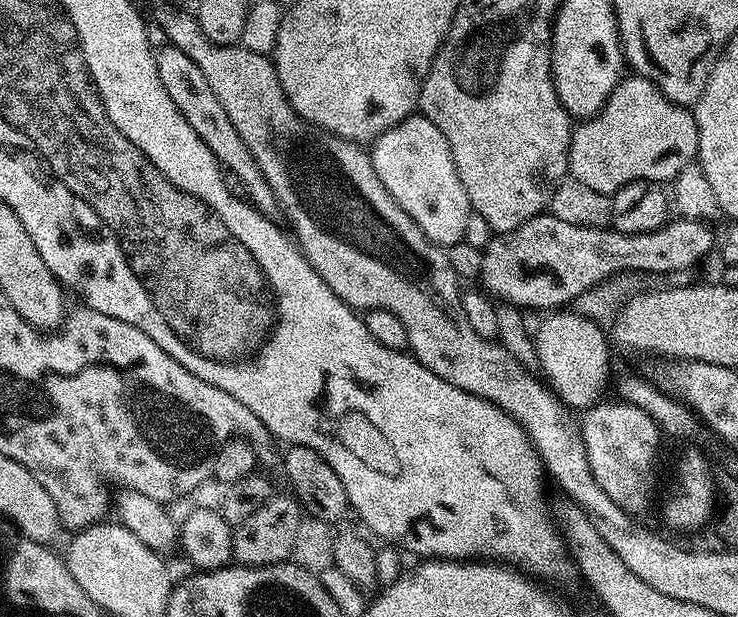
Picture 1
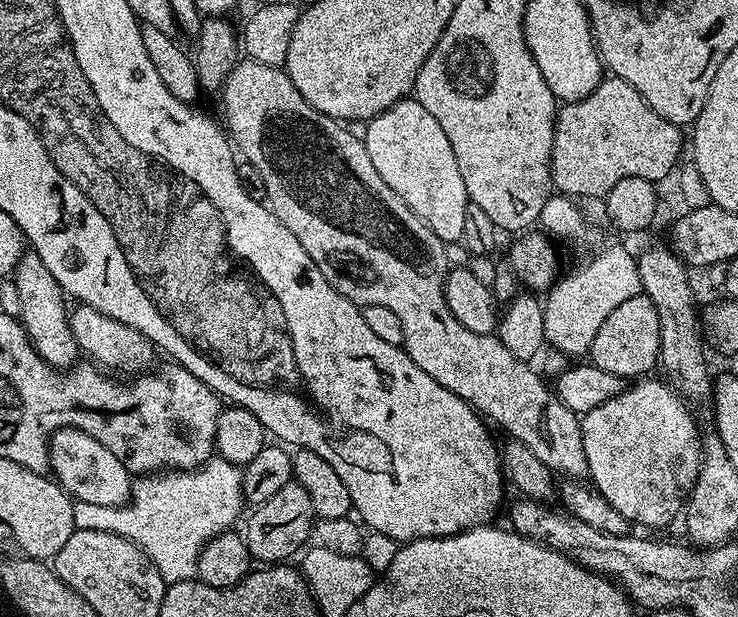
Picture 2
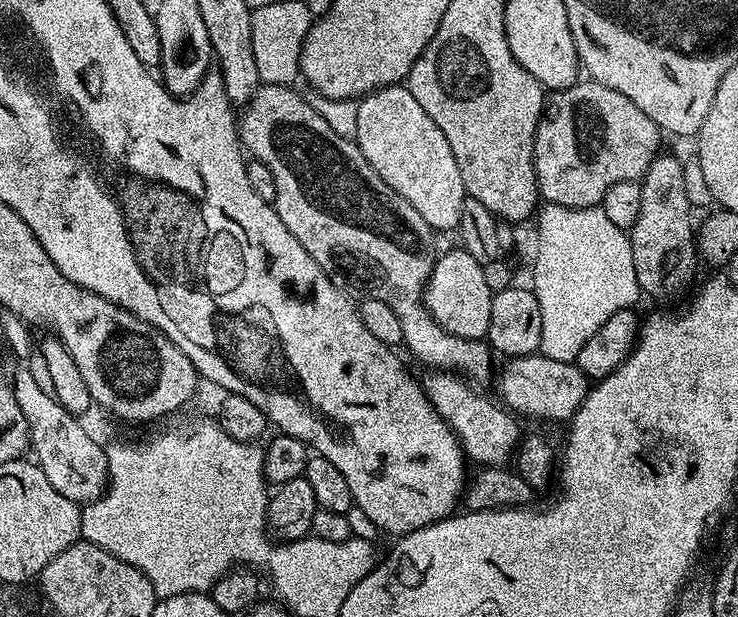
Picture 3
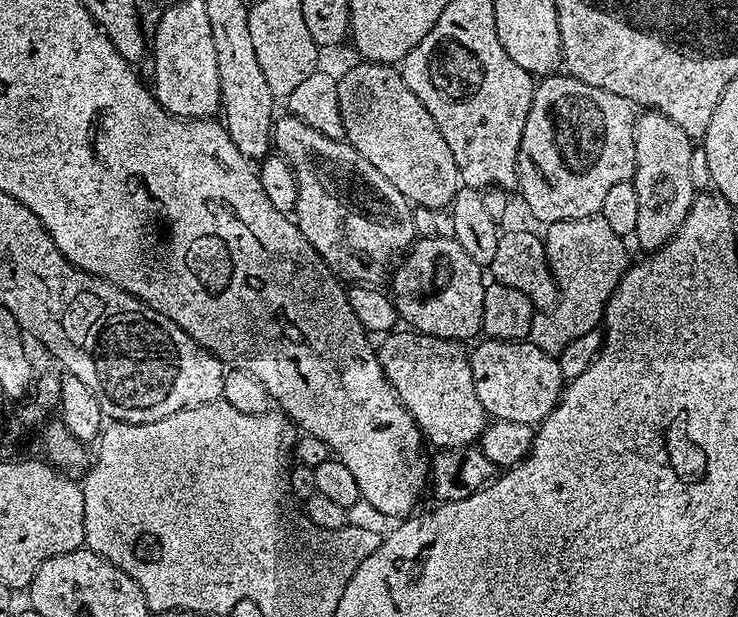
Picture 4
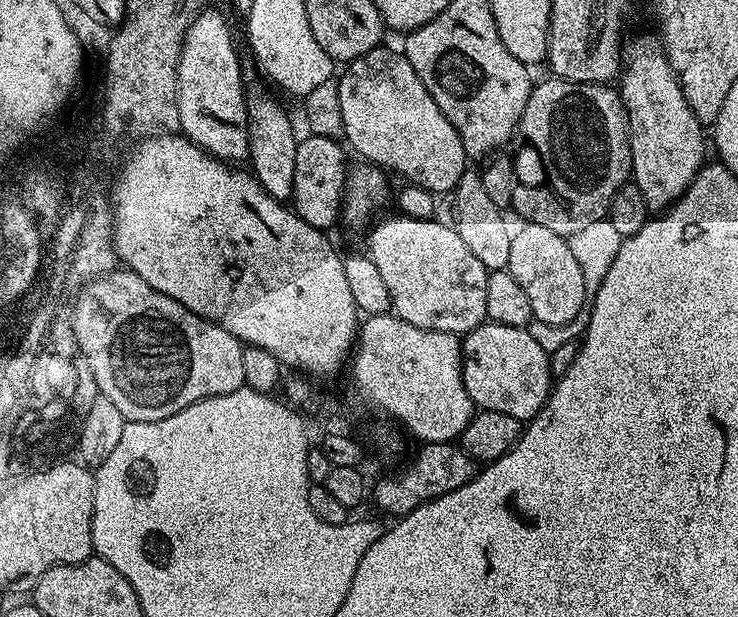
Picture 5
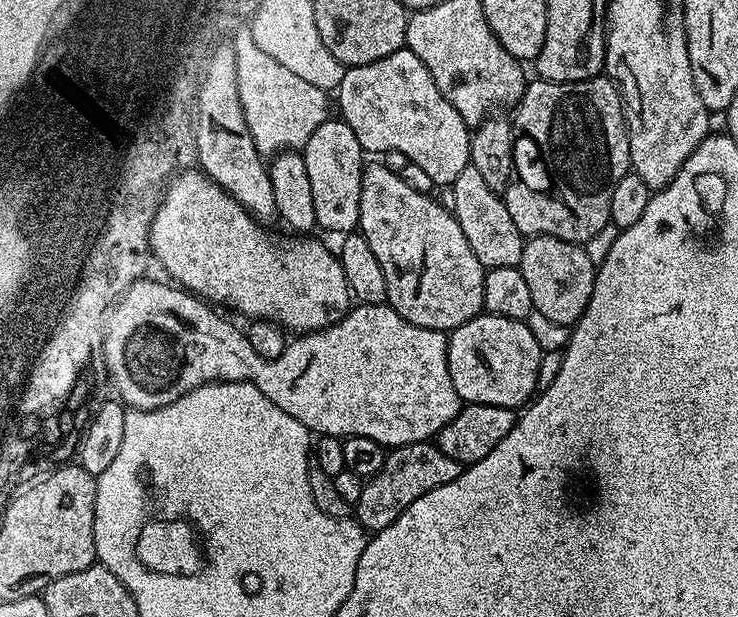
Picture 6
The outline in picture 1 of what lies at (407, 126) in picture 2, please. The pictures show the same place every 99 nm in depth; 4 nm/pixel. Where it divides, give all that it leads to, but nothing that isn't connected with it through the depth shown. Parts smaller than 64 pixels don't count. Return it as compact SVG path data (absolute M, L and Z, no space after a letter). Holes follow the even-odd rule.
M413 114L398 122L390 130L382 133L371 145L370 155L372 165L382 178L382 186L390 190L394 202L414 218L418 230L430 238L430 242L439 244L441 248L447 250L452 244L459 244L466 234L466 218L470 211L466 190L462 190L462 178L458 178L458 170L454 166L454 154L450 154L450 142L446 142L446 134L434 126L424 116Z

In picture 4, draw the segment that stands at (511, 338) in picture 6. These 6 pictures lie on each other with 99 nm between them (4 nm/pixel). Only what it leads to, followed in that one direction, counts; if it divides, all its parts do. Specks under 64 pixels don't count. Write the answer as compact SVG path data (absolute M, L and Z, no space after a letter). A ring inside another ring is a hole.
M484 338L476 346L470 352L474 386L478 402L482 402L489 417L506 422L526 422L533 426L541 424L560 403L566 387L559 359L546 354L537 344L519 340Z

